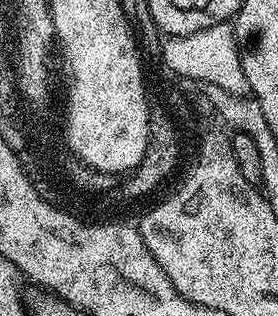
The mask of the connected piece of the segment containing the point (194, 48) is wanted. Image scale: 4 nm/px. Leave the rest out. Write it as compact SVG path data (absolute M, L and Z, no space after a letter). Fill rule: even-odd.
M233 22L217 23L208 29L200 29L200 33L176 35L167 38L165 42L162 59L171 71L171 76L212 82L213 85L226 89L229 94L246 95L249 92L248 77L244 77L244 69L240 65L238 39L234 36Z

